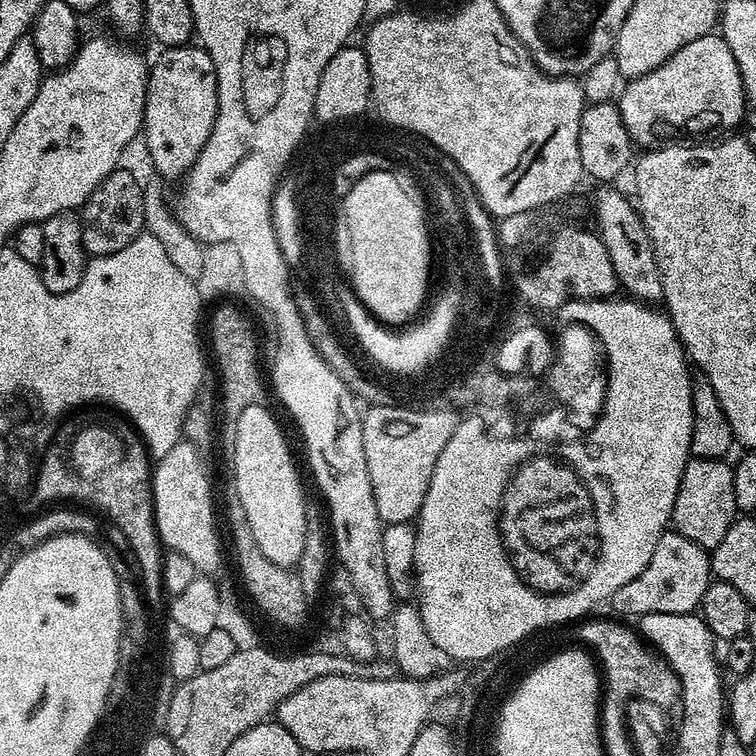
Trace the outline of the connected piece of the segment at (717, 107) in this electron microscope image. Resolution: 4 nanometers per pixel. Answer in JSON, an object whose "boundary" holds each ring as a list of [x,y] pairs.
{"boundary":[[[709,34],[682,46],[682,50],[678,50],[665,64],[650,70],[650,74],[627,81],[618,97],[618,107],[633,141],[637,145],[656,146],[679,137],[676,136],[679,132],[716,131],[720,132],[716,134],[728,134],[739,129],[746,115],[746,97],[742,74],[738,70],[738,62],[734,62],[730,46],[723,35]]]}

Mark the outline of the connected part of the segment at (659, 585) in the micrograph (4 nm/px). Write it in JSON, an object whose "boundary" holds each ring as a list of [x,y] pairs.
{"boundary":[[[666,530],[662,538],[658,538],[658,546],[654,546],[654,554],[650,554],[646,570],[642,570],[642,574],[638,574],[634,582],[626,582],[622,590],[612,595],[610,607],[621,612],[616,614],[624,618],[639,618],[646,614],[695,613],[713,579],[709,549],[683,537],[675,530]]]}

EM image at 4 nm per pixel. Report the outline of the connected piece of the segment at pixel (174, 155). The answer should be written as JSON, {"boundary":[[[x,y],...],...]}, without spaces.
{"boundary":[[[191,43],[177,48],[164,48],[156,64],[151,65],[148,74],[147,100],[144,103],[144,126],[142,137],[148,143],[150,155],[154,160],[156,173],[165,181],[176,180],[187,176],[196,159],[206,146],[210,134],[216,125],[218,110],[218,82],[214,62],[208,51],[202,46],[192,48]]]}

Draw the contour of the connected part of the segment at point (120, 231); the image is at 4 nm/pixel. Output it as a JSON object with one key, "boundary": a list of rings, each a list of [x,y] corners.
{"boundary":[[[117,167],[103,182],[92,191],[92,197],[82,208],[84,233],[82,242],[85,253],[89,257],[118,254],[118,250],[126,250],[134,238],[145,231],[143,218],[143,191],[132,174],[125,168]]]}

